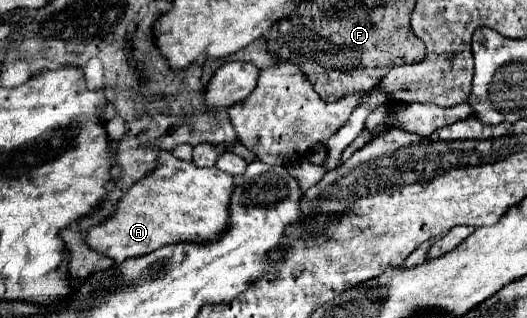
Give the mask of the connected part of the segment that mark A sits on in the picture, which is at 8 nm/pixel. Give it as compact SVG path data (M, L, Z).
M158 151L158 165L138 179L126 195L118 201L116 211L104 223L92 227L86 235L88 247L94 251L108 255L114 261L124 261L128 257L146 255L162 245L180 243L180 241L212 241L228 227L228 199L234 189L232 175L226 175L218 167L202 169L196 167L192 161L180 161L170 151Z

